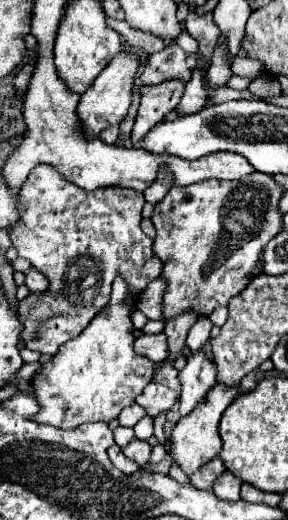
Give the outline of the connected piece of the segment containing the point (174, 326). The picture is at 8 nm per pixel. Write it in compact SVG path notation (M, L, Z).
M188 311L188 313L176 315L174 319L166 319L166 321L164 321L164 323L166 323L164 333L166 333L166 337L168 337L168 345L170 345L170 351L172 351L172 357L170 357L168 361L174 361L174 359L182 353L184 341L186 341L186 333L188 333L188 329L198 321L198 317L200 317L198 313Z

